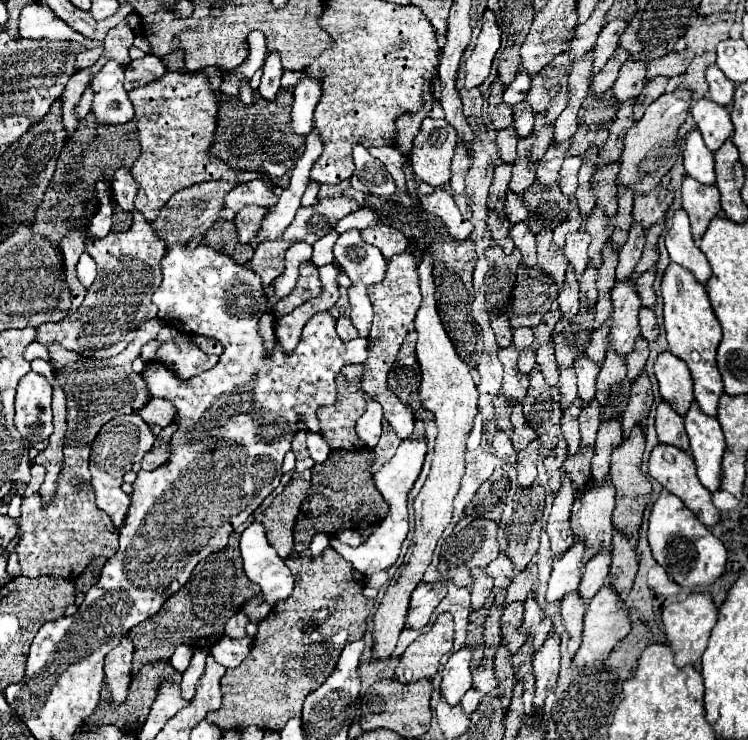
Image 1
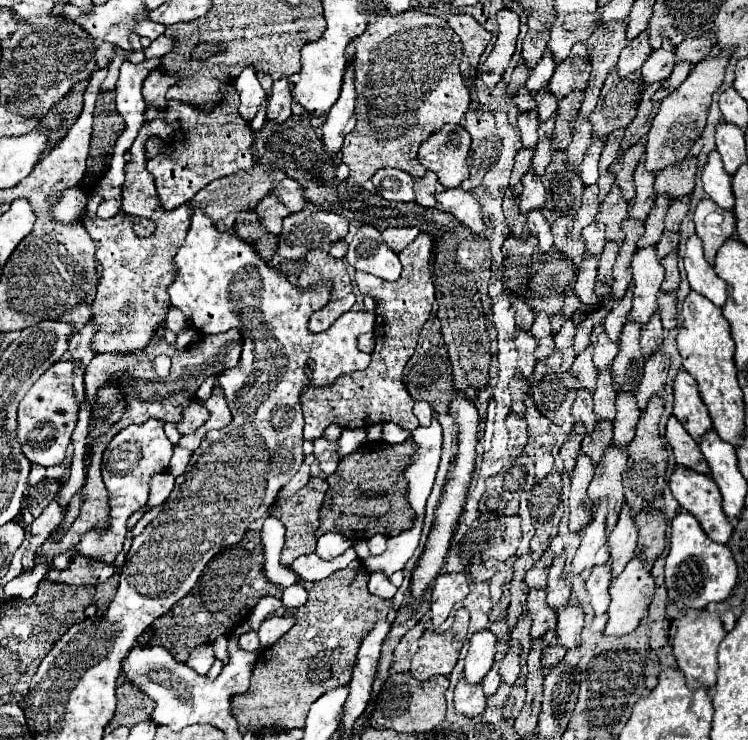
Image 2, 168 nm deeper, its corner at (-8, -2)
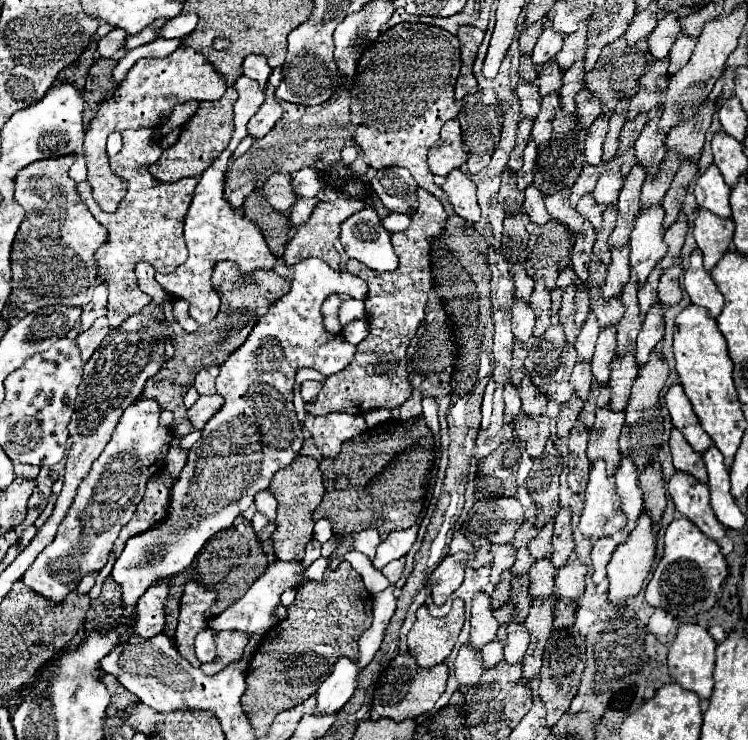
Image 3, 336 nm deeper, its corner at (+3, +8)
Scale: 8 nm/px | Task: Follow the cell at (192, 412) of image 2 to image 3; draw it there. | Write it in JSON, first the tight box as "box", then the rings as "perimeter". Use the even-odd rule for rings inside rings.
{"box":[187,394,223,430],"perimeter":[[[219,394],[215,396],[199,396],[199,400],[187,410],[189,422],[193,424],[193,428],[201,430],[205,426],[205,422],[223,406],[223,398]]]}

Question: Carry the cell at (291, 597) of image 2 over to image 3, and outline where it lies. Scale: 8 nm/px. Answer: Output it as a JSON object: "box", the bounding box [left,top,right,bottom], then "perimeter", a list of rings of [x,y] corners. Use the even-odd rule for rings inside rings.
{"box":[301,558,327,582],"perimeter":[[[327,558],[315,560],[315,562],[301,574],[301,578],[303,578],[303,580],[316,580],[321,582],[323,581],[325,566],[327,566]]]}

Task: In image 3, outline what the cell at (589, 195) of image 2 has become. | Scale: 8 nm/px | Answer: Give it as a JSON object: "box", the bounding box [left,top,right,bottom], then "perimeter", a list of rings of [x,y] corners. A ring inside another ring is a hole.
{"box":[571,164,599,208],"perimeter":[[[585,164],[577,182],[573,184],[573,190],[571,190],[571,204],[573,208],[577,206],[579,198],[583,198],[585,194],[591,194],[593,188],[595,188],[595,182],[597,182],[597,176],[599,176],[599,168],[597,166],[589,166]]]}

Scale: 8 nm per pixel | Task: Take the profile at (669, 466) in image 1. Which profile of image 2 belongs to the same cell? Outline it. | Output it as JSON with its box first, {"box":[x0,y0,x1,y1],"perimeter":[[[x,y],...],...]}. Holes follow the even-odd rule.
{"box":[670,468,732,544],"perimeter":[[[676,468],[670,476],[670,488],[682,510],[690,512],[708,534],[710,540],[726,544],[732,536],[732,524],[722,514],[722,498],[710,476]]]}

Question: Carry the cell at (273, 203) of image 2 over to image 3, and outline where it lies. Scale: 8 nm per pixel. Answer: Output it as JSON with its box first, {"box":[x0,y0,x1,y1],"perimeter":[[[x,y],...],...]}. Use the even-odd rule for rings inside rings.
{"box":[261,172,297,212],"perimeter":[[[277,172],[261,188],[263,196],[271,204],[271,208],[277,210],[277,212],[287,212],[293,206],[293,202],[297,200],[297,196],[293,194],[289,182],[291,182],[289,174],[279,174]]]}

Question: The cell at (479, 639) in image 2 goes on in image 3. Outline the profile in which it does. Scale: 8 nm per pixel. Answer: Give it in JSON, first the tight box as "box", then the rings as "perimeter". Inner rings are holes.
{"box":[469,594,499,650],"perimeter":[[[477,594],[471,606],[471,632],[469,632],[469,648],[481,650],[489,640],[495,640],[499,622],[493,618],[491,598],[487,594]]]}

